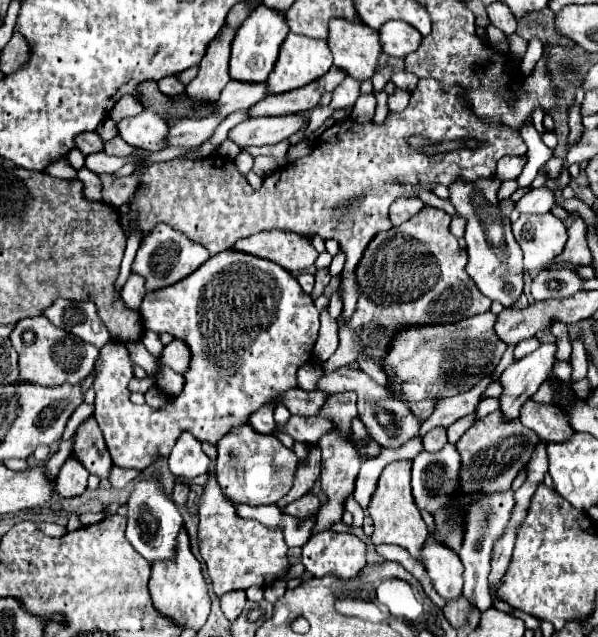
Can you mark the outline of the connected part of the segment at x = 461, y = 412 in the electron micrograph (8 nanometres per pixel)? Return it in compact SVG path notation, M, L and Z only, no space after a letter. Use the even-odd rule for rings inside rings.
M490 375L484 377L484 381L480 381L474 389L466 391L464 395L456 395L452 399L442 399L436 403L434 413L422 423L422 435L434 427L450 427L456 419L472 413L478 405L478 397L482 395L482 391L486 389L486 385L490 383Z

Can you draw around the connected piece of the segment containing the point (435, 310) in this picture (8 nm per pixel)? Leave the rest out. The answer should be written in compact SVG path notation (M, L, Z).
M426 207L418 215L414 215L410 221L406 221L400 227L392 227L390 231L378 233L370 245L364 251L364 257L356 269L358 283L360 283L360 299L356 313L350 319L350 325L338 319L340 323L340 345L336 353L322 363L324 373L332 373L334 369L340 369L352 361L358 359L360 353L366 353L374 357L378 363L386 357L386 349L390 345L390 339L400 327L410 325L438 325L438 323L456 323L464 317L472 317L478 313L484 313L490 309L492 301L488 297L482 297L478 293L478 287L474 281L470 281L470 275L466 273L466 251L458 245L458 239L450 233L450 215L436 207Z

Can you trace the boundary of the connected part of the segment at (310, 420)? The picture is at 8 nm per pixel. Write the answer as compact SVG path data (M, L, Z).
M292 415L290 421L284 427L278 427L278 429L286 431L294 441L316 445L322 435L334 431L334 425L328 417L322 417L322 415L316 415L316 417L296 417L296 415Z

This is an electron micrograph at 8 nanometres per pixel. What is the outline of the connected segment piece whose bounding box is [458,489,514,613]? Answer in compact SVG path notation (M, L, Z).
M508 489L504 493L494 493L494 495L484 495L478 493L472 497L472 503L466 505L464 509L464 521L466 521L466 533L464 533L464 543L460 549L460 559L464 563L464 597L474 605L480 613L492 607L492 599L488 593L488 575L490 575L490 553L494 547L494 541L502 535L502 531L508 525L510 511L514 507L514 491Z

